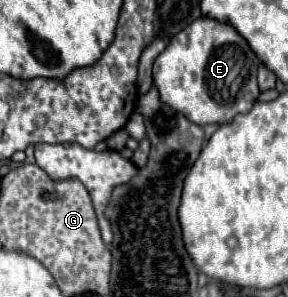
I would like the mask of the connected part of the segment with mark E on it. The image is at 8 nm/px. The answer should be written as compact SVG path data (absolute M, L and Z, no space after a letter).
M199 18L175 34L153 64L153 82L165 104L185 114L191 122L229 124L235 114L251 110L259 98L259 58L247 40L229 24L215 18Z

